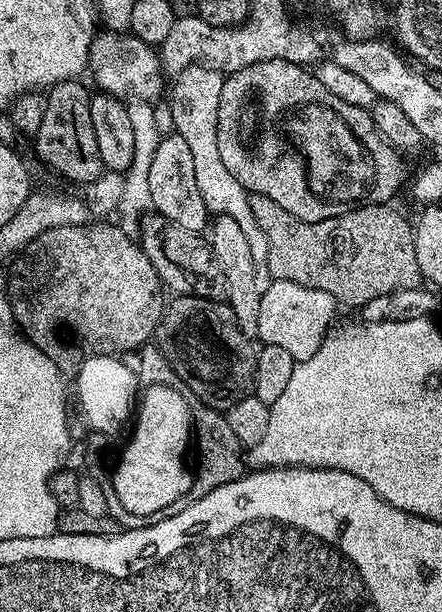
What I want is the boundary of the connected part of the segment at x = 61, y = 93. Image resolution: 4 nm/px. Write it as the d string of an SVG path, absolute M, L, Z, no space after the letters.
M76 79L55 83L46 95L48 104L42 125L34 137L36 155L52 171L79 185L93 183L105 174L102 157L98 157L98 137L94 137L94 121L90 121L90 91Z

